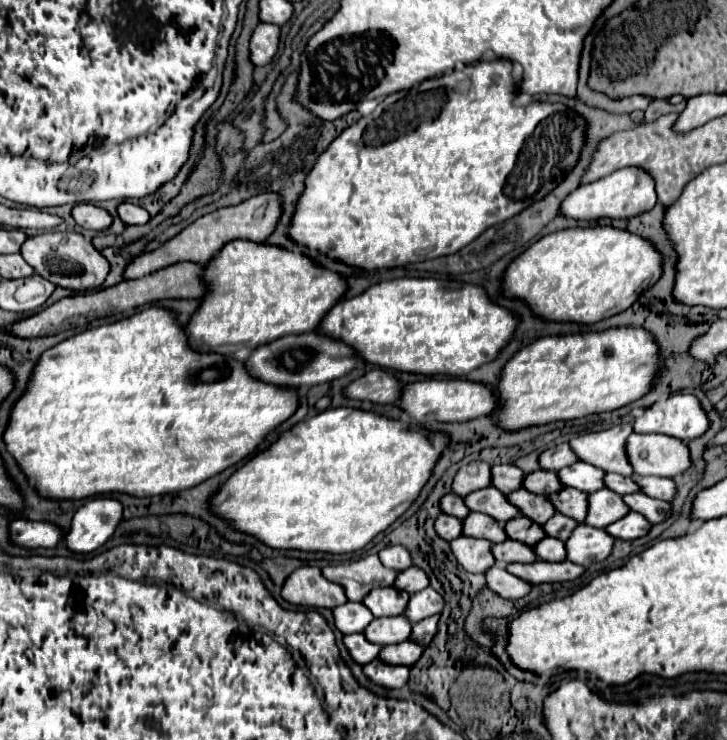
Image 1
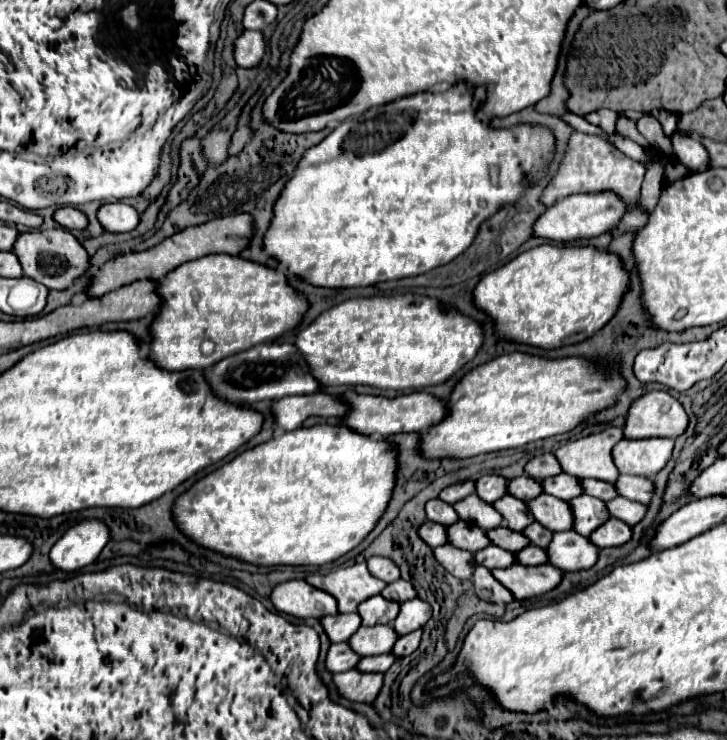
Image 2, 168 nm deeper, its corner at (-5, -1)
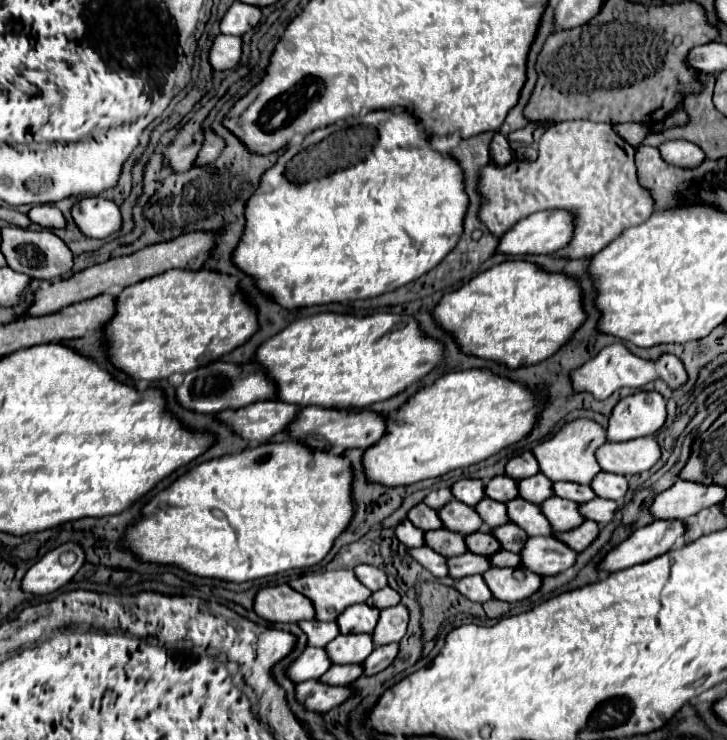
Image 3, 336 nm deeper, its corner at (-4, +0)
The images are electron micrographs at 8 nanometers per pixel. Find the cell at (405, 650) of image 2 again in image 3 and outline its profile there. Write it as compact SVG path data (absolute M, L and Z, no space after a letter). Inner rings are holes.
M387 644L387 646L377 646L371 656L367 656L367 660L363 662L363 674L365 676L373 676L381 670L385 670L393 658L397 656L397 650L399 650L399 644Z

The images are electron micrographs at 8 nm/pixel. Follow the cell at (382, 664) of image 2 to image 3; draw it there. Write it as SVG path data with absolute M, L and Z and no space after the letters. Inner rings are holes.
M351 664L351 666L331 666L329 672L325 672L319 682L323 684L331 684L331 686L349 686L351 682L355 682L359 676L363 674L363 666L359 664Z

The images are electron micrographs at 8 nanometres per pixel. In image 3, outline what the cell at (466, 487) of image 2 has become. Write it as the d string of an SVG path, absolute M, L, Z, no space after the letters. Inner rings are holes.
M449 488L433 490L433 492L429 492L429 494L423 498L423 502L425 502L429 508L433 508L433 510L439 510L441 506L445 506L445 504L451 502L451 500L453 500L453 494L451 494Z

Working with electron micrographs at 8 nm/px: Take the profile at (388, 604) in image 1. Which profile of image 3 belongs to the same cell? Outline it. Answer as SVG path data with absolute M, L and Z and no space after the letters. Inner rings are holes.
M355 604L343 610L337 618L341 634L369 634L379 620L379 610L367 604Z

